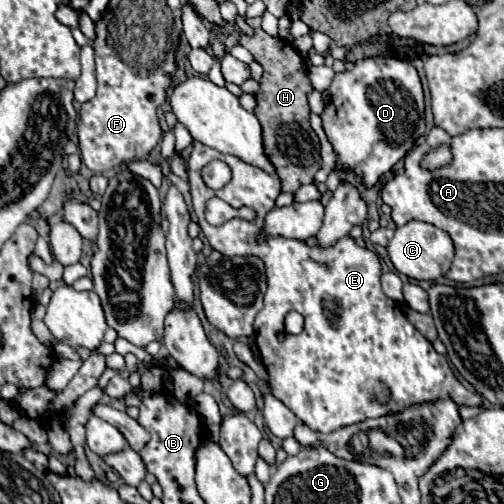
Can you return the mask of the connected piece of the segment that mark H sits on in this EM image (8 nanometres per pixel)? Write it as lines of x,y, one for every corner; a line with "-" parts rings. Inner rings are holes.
254,28
254,36
240,34
238,44
244,46
264,68
260,90
256,92
254,116
260,120
264,152
276,166
276,174
282,182
282,192
296,192
302,184
310,184
320,168
320,140
308,124
310,106
306,94
312,90
312,84
306,74
306,64
294,46
282,42
282,38
268,36
262,28

